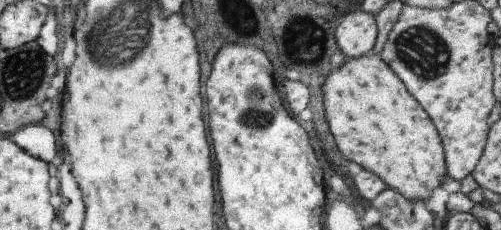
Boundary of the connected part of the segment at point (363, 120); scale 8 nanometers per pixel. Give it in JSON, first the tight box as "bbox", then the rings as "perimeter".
{"bbox":[325,50,446,201],"perimeter":[[[374,50],[354,60],[345,59],[338,70],[331,69],[328,77],[325,83],[327,119],[343,155],[379,175],[388,188],[398,190],[404,197],[411,198],[411,201],[427,200],[431,191],[440,187],[446,176],[442,141],[425,111],[411,95],[407,95],[407,85],[401,81],[402,78]]]}

